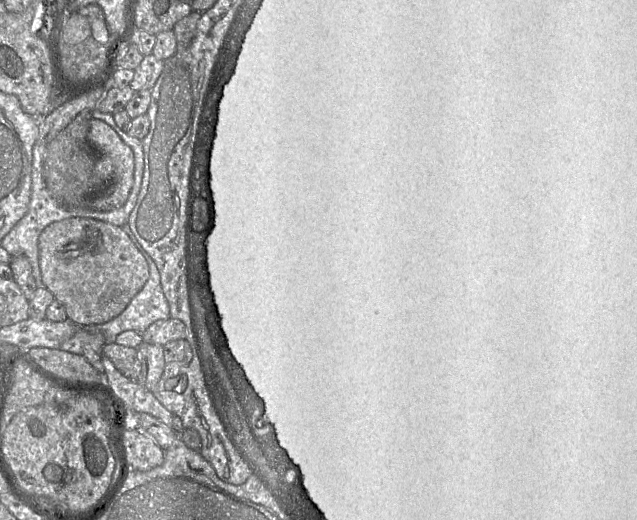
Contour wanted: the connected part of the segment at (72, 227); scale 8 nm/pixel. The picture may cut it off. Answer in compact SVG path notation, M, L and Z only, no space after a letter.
M67 218L46 226L38 238L41 283L61 302L68 319L79 326L97 325L118 316L149 277L145 257L119 226L92 218Z

